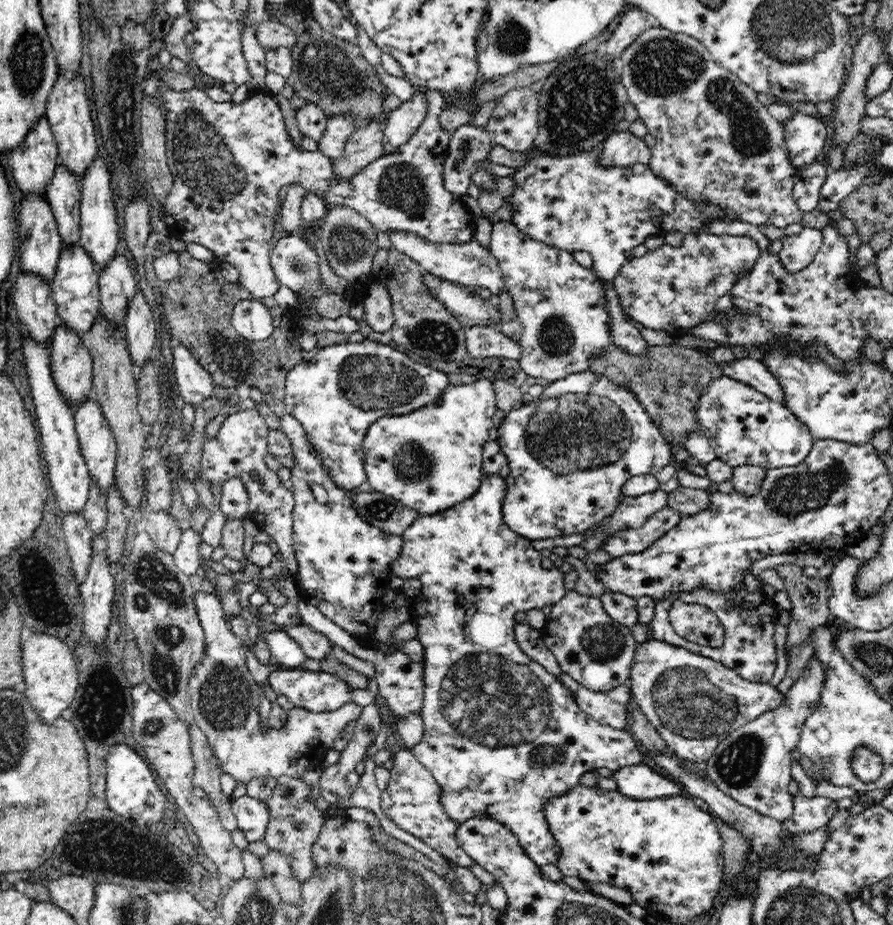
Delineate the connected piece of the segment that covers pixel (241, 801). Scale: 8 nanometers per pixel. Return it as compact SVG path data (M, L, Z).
M247 794L231 800L231 807L239 829L249 843L264 840L269 821L268 807L265 801L252 798Z

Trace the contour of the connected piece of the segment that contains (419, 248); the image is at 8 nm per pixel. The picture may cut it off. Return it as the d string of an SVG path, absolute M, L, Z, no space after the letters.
M389 233L392 246L420 263L430 274L452 283L468 288L484 287L493 293L494 299L505 289L500 265L491 249L480 245L476 239L462 244L436 244L425 238L416 237L414 233Z

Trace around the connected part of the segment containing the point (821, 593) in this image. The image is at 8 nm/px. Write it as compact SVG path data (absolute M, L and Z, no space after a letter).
M796 563L776 565L774 569L782 577L785 584L784 590L791 600L791 621L787 627L788 638L786 642L788 656L793 647L805 644L811 636L811 632L817 627L825 625L828 616L830 616L827 598L831 595L831 592L829 592L826 578L817 579L816 576L806 576L803 573L803 568Z

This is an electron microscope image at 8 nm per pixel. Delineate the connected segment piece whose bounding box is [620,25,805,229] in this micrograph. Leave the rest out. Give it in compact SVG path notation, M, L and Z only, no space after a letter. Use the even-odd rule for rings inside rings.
M649 25L647 29L622 52L620 60L623 62L622 74L620 81L628 91L629 101L634 104L639 114L639 119L649 130L649 140L652 142L652 158L647 165L650 170L654 171L656 176L664 179L664 183L672 184L678 192L684 192L692 202L701 202L706 200L710 203L718 203L728 212L730 216L738 216L741 222L746 222L755 226L763 224L773 224L775 227L784 229L791 224L800 223L803 219L804 212L799 210L796 200L793 196L793 187L796 185L798 170L792 167L791 158L785 143L784 127L782 123L776 121L770 113L767 106L758 101L758 93L752 90L747 84L744 84L739 78L720 67L712 59L708 49L697 38L684 33L675 33L659 25Z

